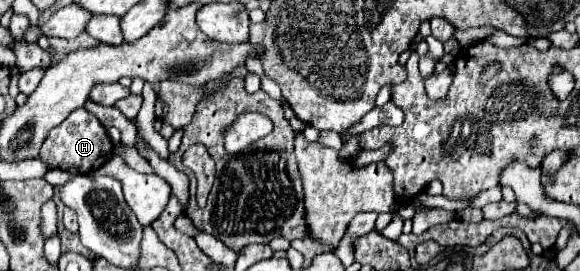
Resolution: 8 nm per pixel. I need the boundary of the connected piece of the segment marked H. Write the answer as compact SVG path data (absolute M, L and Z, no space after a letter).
M85 108L73 110L57 128L53 128L39 152L39 158L50 170L76 170L82 174L101 168L111 156L113 156L113 142L105 126L97 120L97 116L93 116Z

